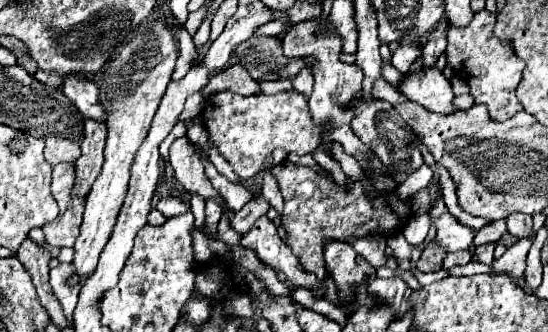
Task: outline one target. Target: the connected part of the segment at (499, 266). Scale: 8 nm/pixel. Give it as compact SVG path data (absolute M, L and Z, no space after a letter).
M530 238L518 239L512 247L506 249L506 253L500 259L494 259L492 269L494 273L508 273L512 277L522 277L526 269L526 255L530 251L532 241Z

